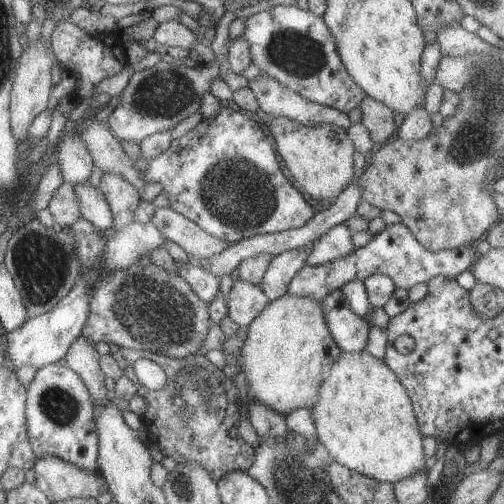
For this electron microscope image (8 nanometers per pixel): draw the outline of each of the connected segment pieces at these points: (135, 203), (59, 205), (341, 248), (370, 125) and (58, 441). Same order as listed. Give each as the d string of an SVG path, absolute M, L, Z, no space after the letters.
M110 172L103 174L99 187L112 208L115 230L130 225L135 220L135 210L141 204L140 190L124 176Z
M64 182L50 202L49 211L61 228L71 228L82 216L80 198L71 183Z
M341 223L326 232L311 248L312 253L308 256L307 264L311 266L328 263L340 256L347 256L356 249L354 232L347 223Z
M366 95L360 107L364 114L362 123L369 129L377 146L383 146L387 141L397 137L398 127L390 106Z
M51 363L37 371L33 384L28 388L27 416L30 439L38 458L55 455L73 463L80 469L99 472L100 438L95 422L95 402L86 382L68 365Z

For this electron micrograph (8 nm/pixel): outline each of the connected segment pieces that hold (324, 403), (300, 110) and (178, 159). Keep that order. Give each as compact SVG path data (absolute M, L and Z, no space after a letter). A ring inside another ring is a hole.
M367 350L350 353L344 352L342 357L331 367L331 374L328 374L327 378L321 383L318 393L318 403L312 408L311 412L313 413L317 425L318 438L327 447L327 450L330 450L335 461L348 466L351 470L373 477L375 480L381 481L382 483L392 482L395 484L404 478L427 470L428 462L431 459L427 459L427 456L425 456L425 446L423 446L425 437L420 430L420 422L414 409L414 402L412 401L406 386L403 386L402 380L398 377L398 374L395 374L395 371L387 364L385 359L380 359Z
M263 73L248 84L260 102L261 109L276 117L289 117L306 125L332 124L349 130L353 126L347 113L314 103L287 88L279 79Z
M223 104L223 109L215 118L201 121L184 137L172 141L171 148L157 158L141 156L136 161L137 168L144 172L148 182L159 182L163 186L170 198L169 206L212 235L238 243L257 235L301 228L317 214L309 200L283 174L277 158L277 146L273 146L271 138L265 136L261 124L251 120L237 106Z

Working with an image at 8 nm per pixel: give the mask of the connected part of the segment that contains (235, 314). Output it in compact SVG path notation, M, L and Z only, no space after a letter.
M239 278L233 282L233 287L229 292L230 317L241 326L249 327L271 301L262 285Z

